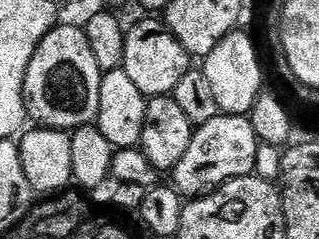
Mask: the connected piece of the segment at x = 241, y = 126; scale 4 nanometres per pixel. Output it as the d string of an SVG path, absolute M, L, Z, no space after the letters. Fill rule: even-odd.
M216 115L214 121L206 121L206 125L193 130L185 156L170 172L171 182L185 200L203 199L220 190L222 185L253 174L260 144L248 115Z

